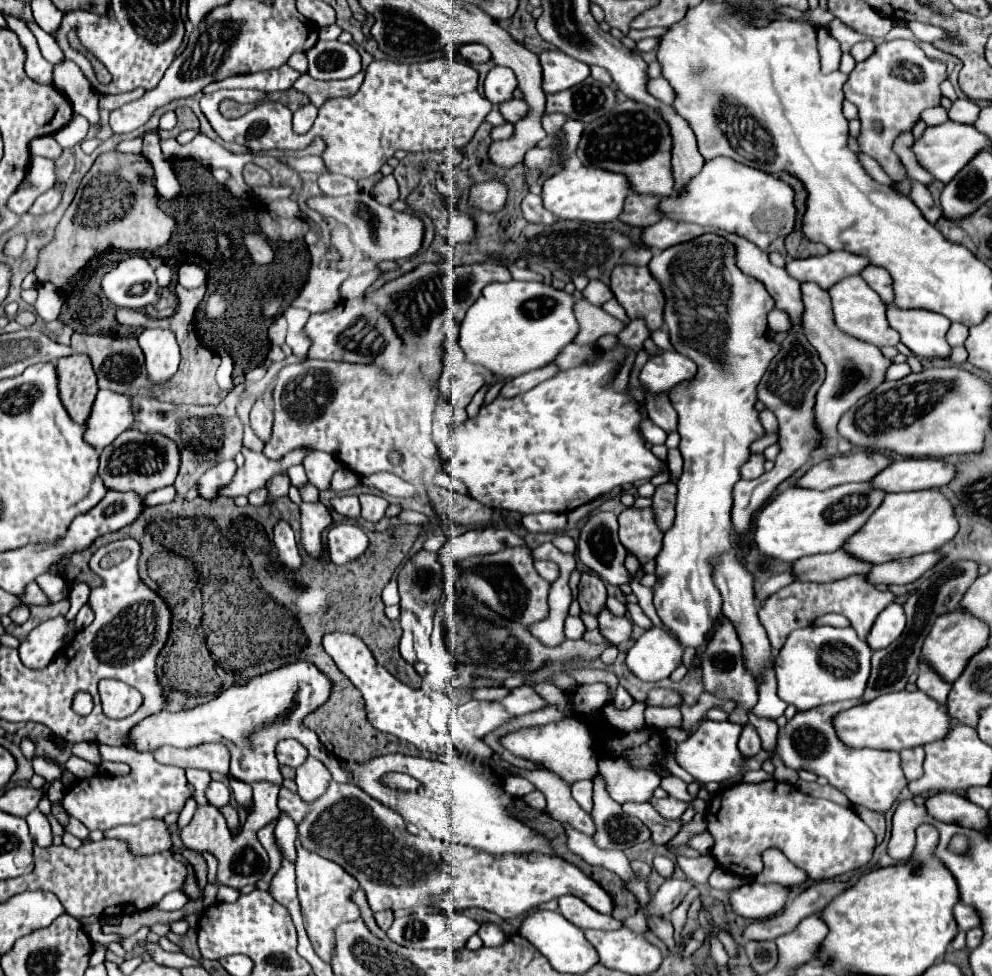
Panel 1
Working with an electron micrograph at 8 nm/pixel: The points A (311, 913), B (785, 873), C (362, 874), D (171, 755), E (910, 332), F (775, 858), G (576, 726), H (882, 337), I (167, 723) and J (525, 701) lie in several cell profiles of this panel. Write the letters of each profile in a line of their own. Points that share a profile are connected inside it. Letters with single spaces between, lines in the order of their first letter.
A
B F
C
D
E
G
H
I
J

